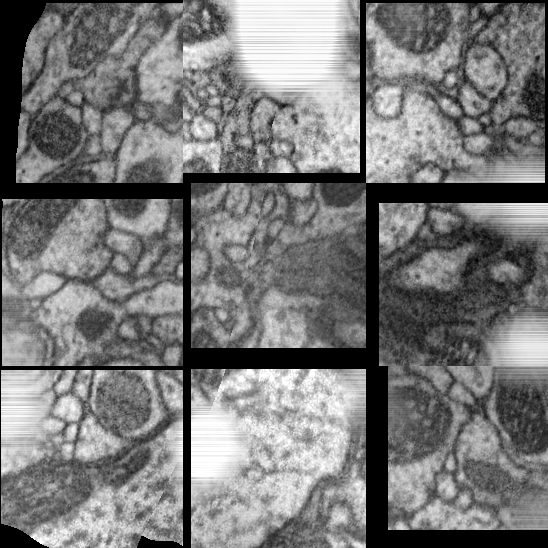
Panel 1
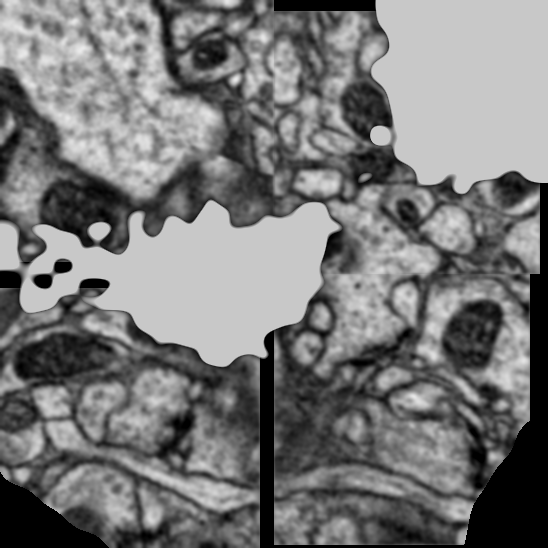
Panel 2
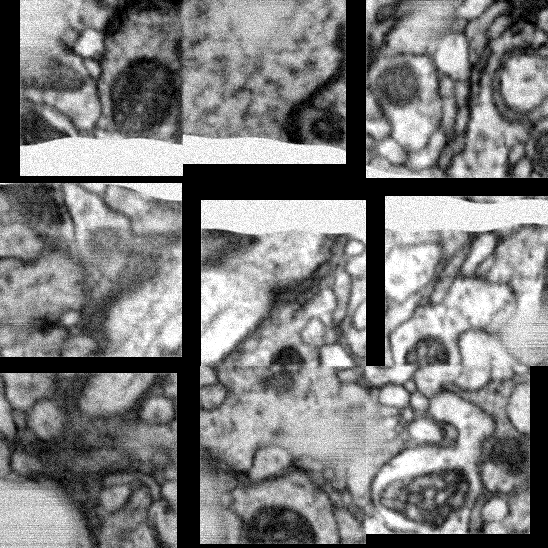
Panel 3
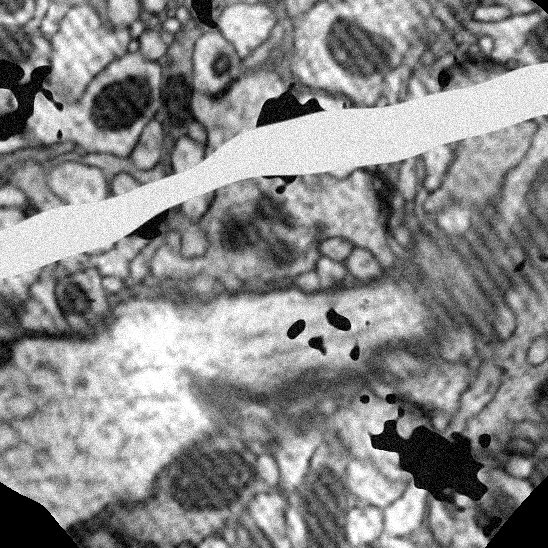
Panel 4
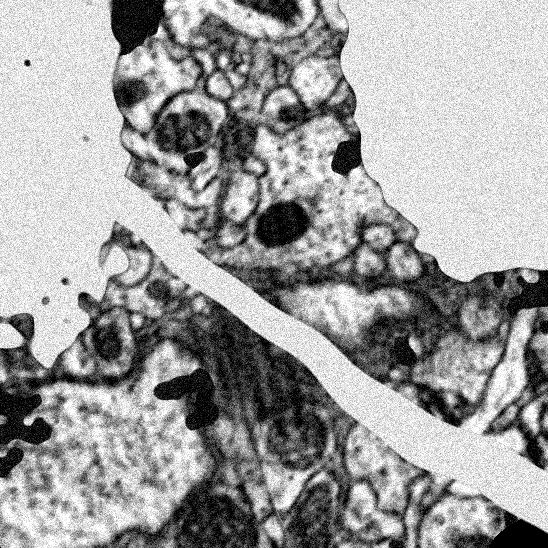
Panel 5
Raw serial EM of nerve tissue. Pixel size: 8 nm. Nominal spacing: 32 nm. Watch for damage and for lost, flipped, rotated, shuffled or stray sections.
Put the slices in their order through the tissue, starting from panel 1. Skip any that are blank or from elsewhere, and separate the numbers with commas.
1, 5, 2, 3, 4

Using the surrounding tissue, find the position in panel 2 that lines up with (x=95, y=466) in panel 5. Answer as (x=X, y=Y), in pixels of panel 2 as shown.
(x=82, y=72)

